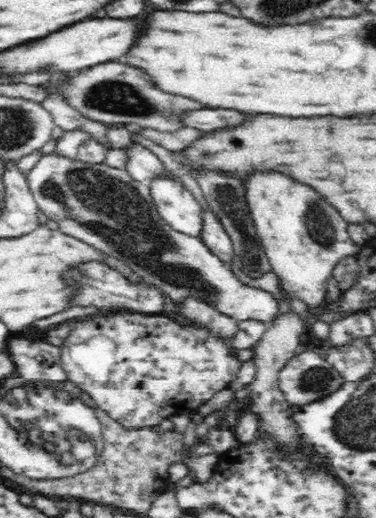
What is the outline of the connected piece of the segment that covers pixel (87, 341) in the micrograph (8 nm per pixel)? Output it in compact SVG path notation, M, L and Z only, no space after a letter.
M122 311L115 312L114 314L110 315L116 315L116 317L104 317L104 319L96 319L96 321L86 321L84 325L82 325L82 323L77 323L76 321L74 321L74 331L72 331L72 333L70 333L70 335L68 335L66 339L64 339L64 341L66 341L66 343L64 343L64 347L60 347L60 349L62 349L62 366L64 366L64 370L68 372L68 381L72 381L72 383L76 384L76 386L78 386L80 389L83 389L86 393L88 393L88 395L90 395L92 399L94 399L94 401L96 401L96 404L98 404L99 408L102 408L104 411L108 412L108 414L110 414L112 418L118 420L118 422L122 422L122 424L124 424L124 426L126 426L127 428L141 428L146 426L153 426L154 424L160 424L165 418L169 418L170 415L180 415L180 413L185 413L188 415L190 412L197 411L197 409L204 402L208 401L208 399L212 399L214 393L216 393L217 391L222 391L222 389L227 389L228 385L230 385L232 381L236 381L236 379L238 379L238 371L242 369L243 357L236 358L236 356L234 356L234 350L229 347L228 343L210 334L210 332L208 332L206 328L195 327L194 325L185 326L177 322L175 319L173 319L173 317L162 314L146 315L140 314L138 312Z

